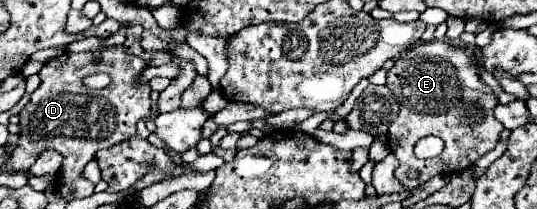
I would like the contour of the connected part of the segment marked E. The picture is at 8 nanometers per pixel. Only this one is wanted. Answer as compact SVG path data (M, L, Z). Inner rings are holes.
M432 40L402 52L388 70L386 84L400 102L398 118L388 128L388 146L400 162L394 174L406 188L416 188L436 174L454 174L470 168L500 142L504 126L494 118L494 106L498 100L490 86L480 78L474 52L474 46ZM430 134L440 136L446 142L446 148L436 158L420 160L412 152L414 144ZM410 170L416 170L418 176L408 178Z

